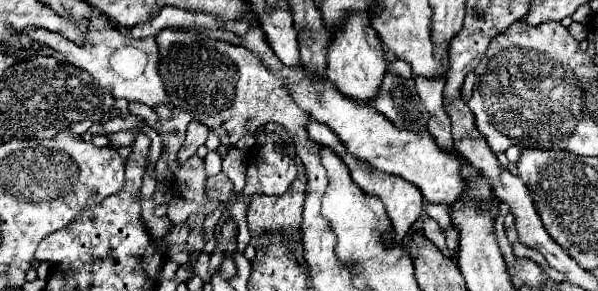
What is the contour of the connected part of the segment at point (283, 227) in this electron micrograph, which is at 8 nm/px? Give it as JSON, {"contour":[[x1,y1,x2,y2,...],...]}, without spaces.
{"contour":[[306,169,299,173,303,175,297,175,297,179,293,181,293,185,285,195,281,197,255,195,251,199,251,205,247,211,247,223,249,223,251,235,281,233,289,241,299,241,303,201,307,195]]}

